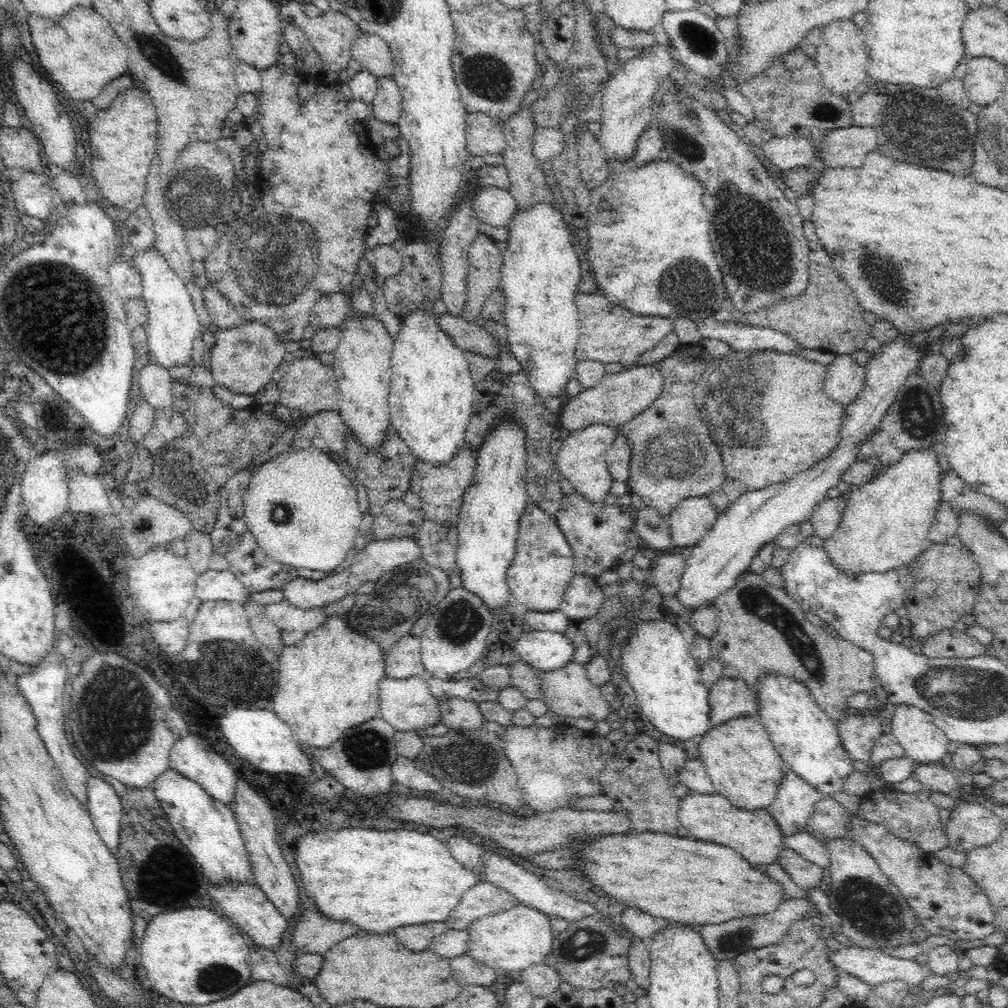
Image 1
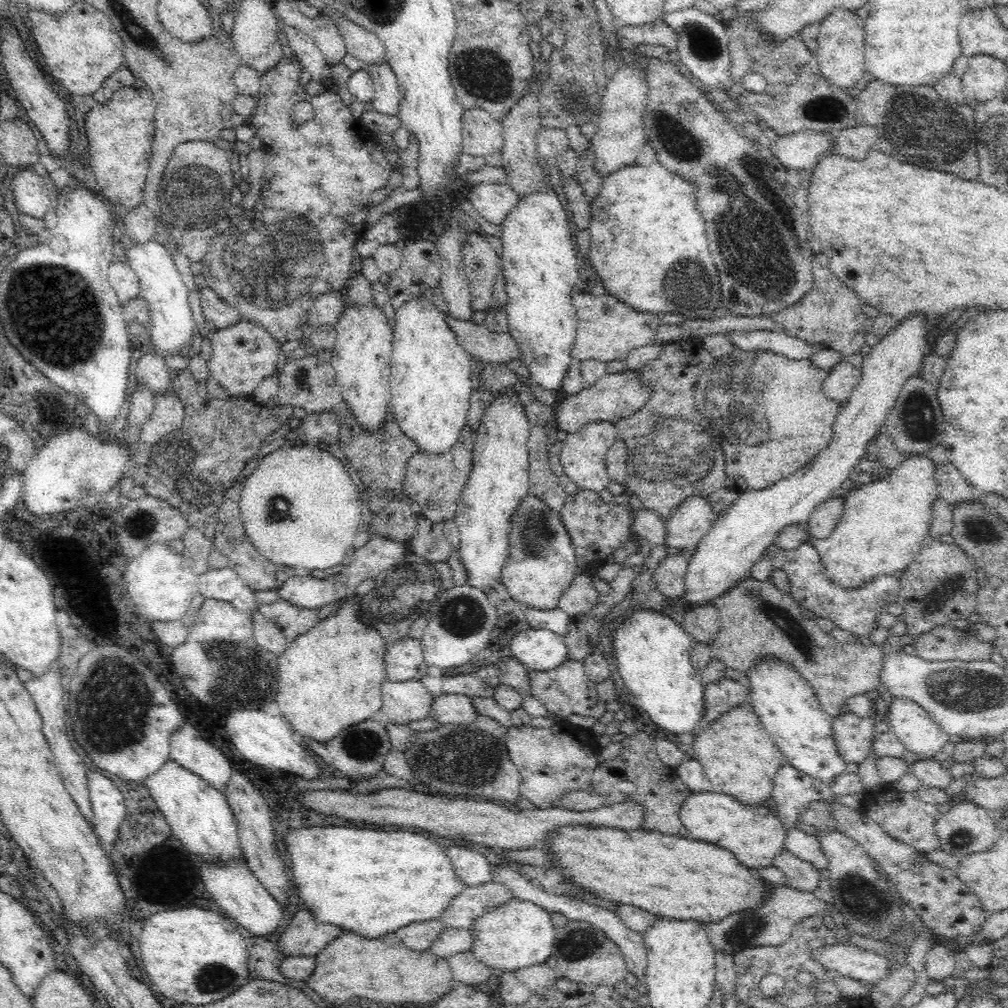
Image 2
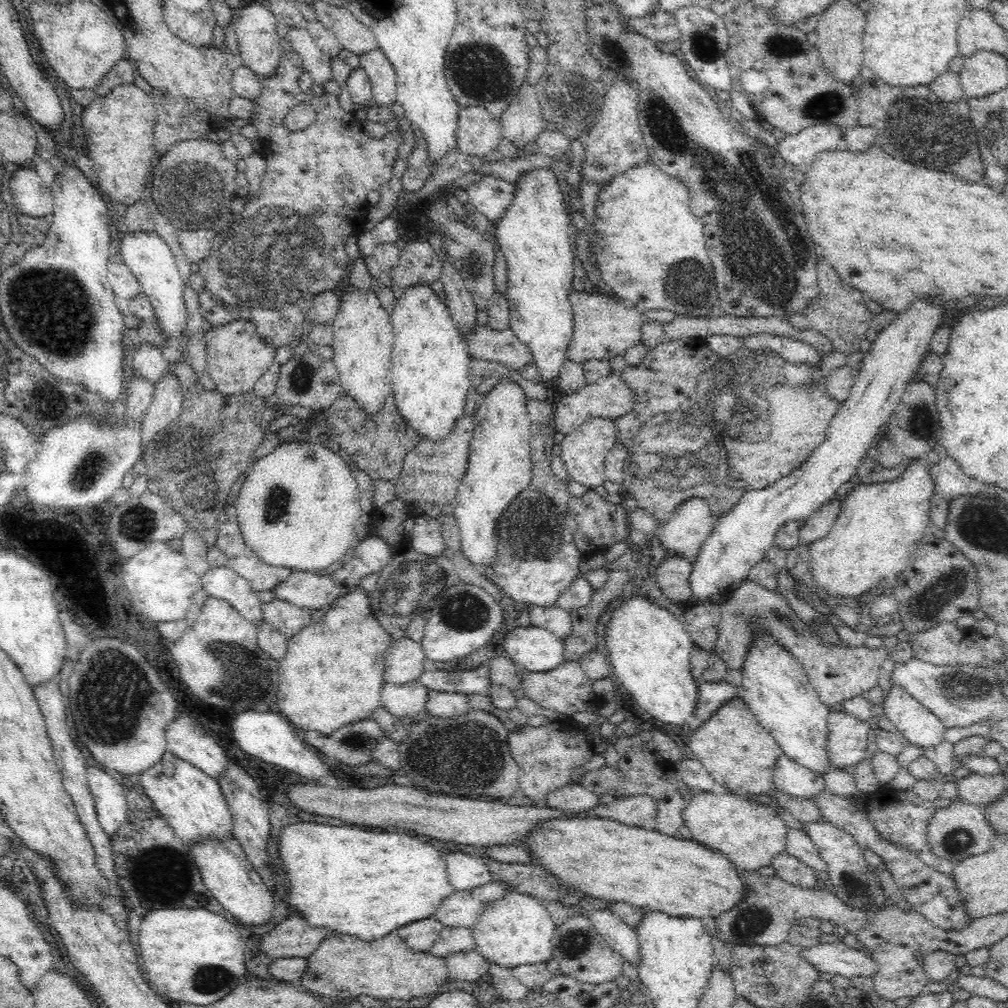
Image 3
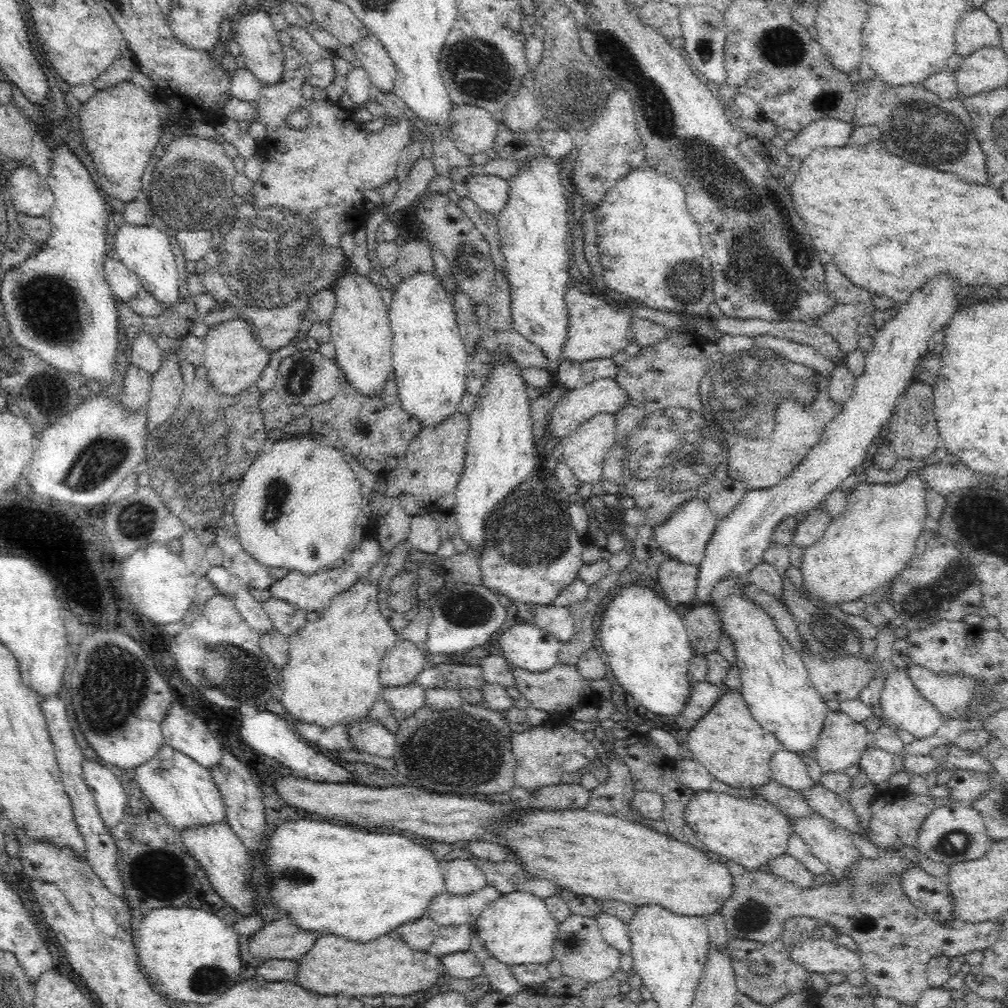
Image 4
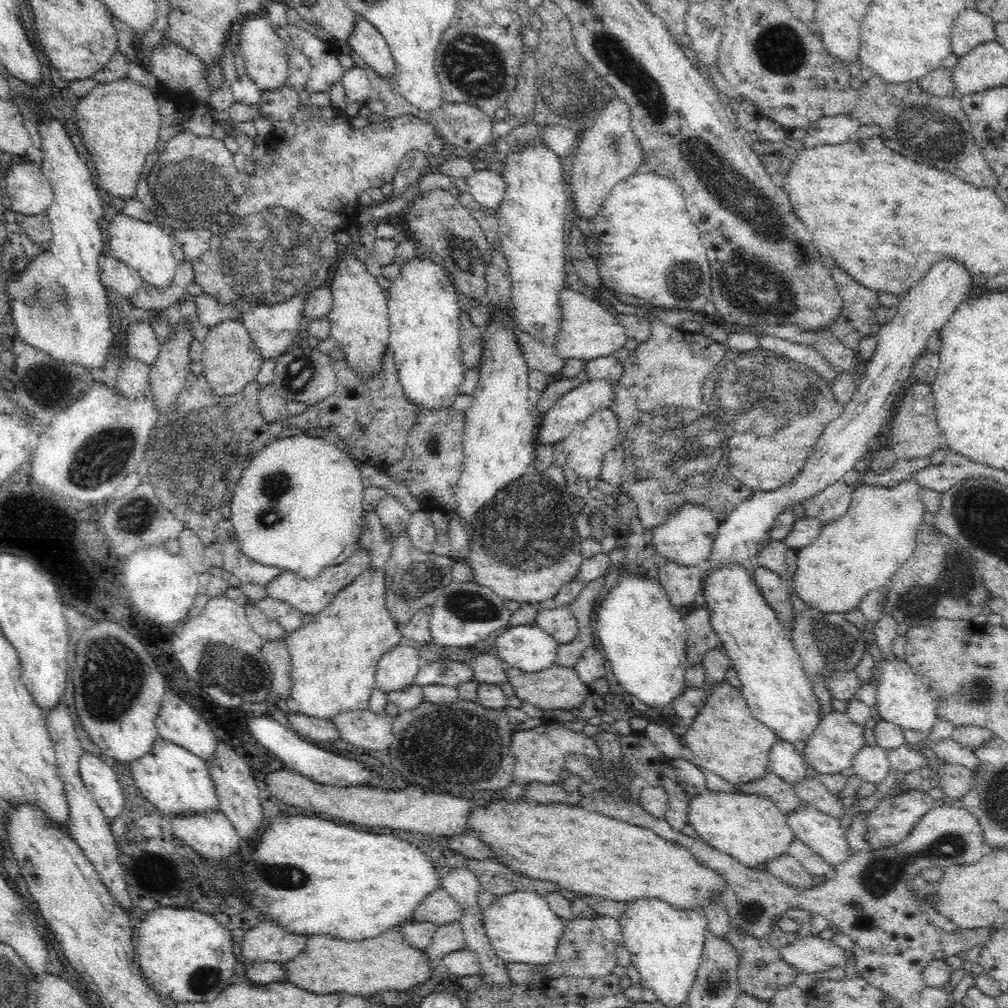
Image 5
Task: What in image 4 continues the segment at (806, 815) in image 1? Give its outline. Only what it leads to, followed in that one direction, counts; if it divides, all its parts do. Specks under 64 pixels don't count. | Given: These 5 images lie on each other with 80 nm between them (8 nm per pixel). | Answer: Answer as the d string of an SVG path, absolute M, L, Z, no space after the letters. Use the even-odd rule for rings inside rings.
M782 748L777 750L769 762L771 768L771 778L779 785L786 786L788 789L802 791L817 785L806 770L806 765L802 758L796 753L788 752Z

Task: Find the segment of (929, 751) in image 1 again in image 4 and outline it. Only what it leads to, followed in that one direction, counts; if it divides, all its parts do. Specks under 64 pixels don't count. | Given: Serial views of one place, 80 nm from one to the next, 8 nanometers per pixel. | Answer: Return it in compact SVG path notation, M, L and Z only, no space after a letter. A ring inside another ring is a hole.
M896 668L885 678L886 682L880 697L881 716L886 718L890 724L900 728L900 730L909 732L914 740L924 740L932 736L944 723L944 720L942 715L938 713L938 709L918 693L916 685L906 675L906 671L906 669Z

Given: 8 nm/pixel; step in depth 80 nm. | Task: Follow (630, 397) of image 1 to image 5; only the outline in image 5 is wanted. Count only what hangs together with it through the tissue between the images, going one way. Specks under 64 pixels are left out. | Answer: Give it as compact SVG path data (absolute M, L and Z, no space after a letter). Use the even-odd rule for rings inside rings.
M606 380L584 381L581 386L566 392L553 406L543 414L537 426L537 446L555 445L566 438L572 431L578 430L594 412L604 408L612 408L616 400L614 386Z

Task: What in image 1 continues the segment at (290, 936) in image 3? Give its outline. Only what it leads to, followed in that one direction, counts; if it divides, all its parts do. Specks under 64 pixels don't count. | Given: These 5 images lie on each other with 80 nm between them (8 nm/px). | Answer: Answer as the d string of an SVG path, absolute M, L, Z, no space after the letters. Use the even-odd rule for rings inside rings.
M315 903L300 916L298 922L291 925L291 930L292 944L300 953L316 954L329 951L344 938L365 934L352 922L328 920Z

